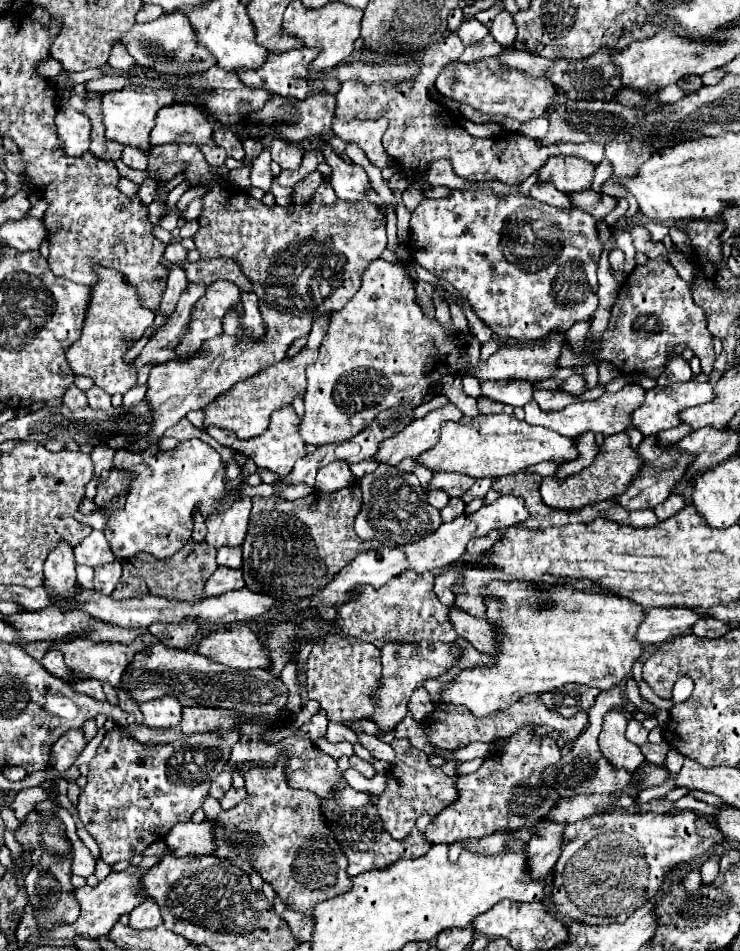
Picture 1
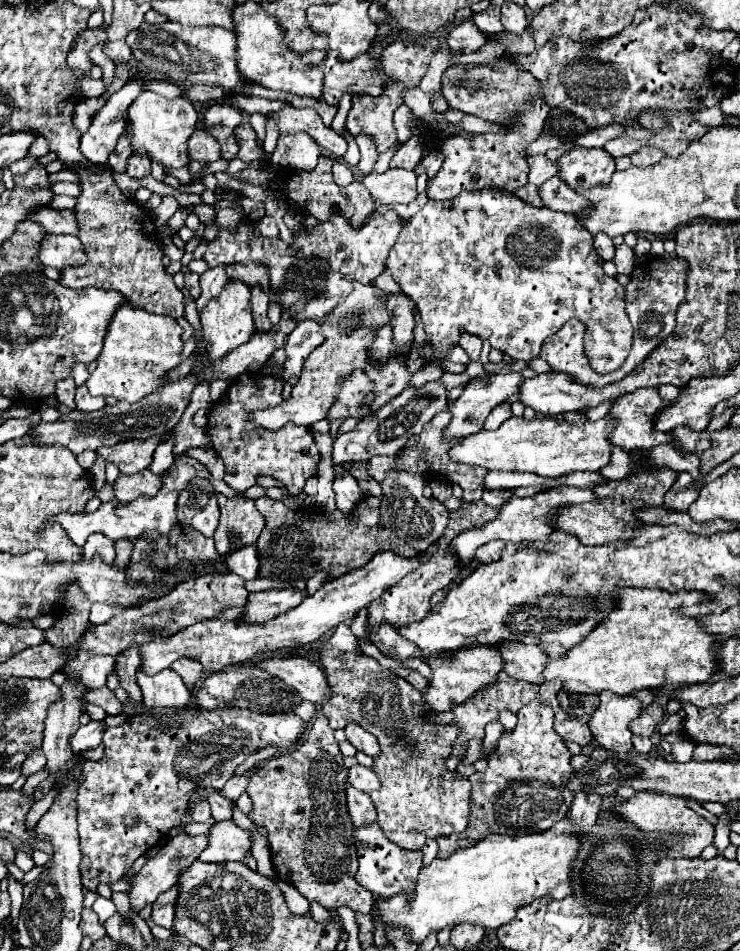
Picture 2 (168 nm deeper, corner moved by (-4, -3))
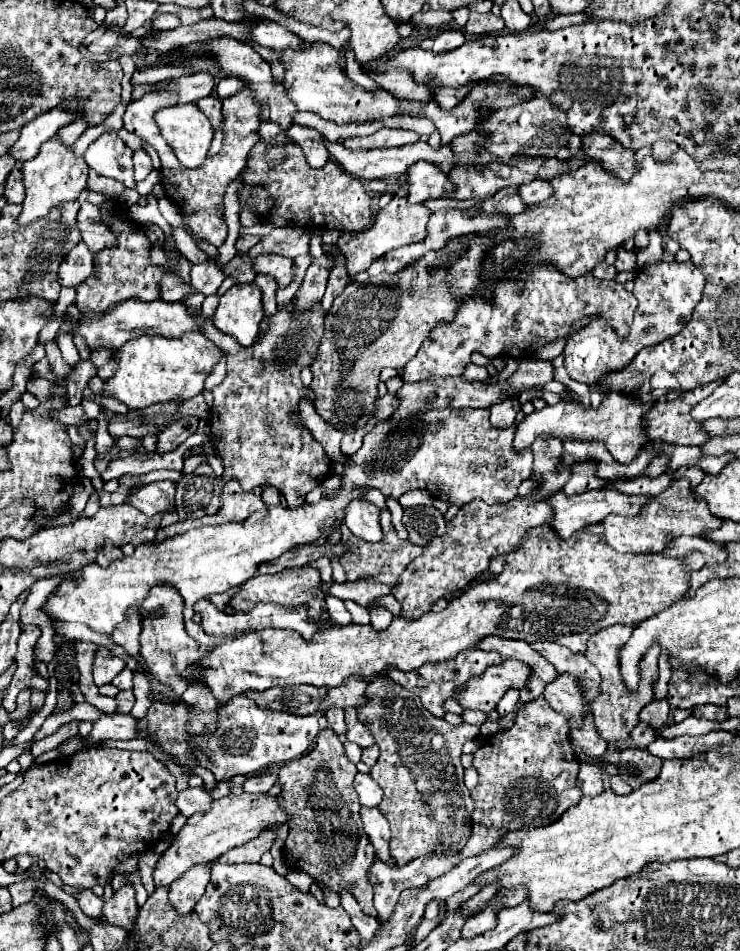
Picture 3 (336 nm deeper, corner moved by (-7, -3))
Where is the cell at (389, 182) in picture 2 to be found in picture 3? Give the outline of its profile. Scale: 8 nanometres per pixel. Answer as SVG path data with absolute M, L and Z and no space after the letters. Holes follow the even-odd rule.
M427 161L413 163L407 169L405 185L409 191L409 203L421 203L425 199L439 199L451 189L451 183L447 183L447 175Z

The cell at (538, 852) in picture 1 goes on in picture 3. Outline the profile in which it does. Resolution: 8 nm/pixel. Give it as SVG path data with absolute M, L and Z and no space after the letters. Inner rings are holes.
M581 763L579 767L579 777L577 777L577 785L583 791L583 795L599 795L605 791L603 787L603 775L601 775L601 767L591 765L591 763Z

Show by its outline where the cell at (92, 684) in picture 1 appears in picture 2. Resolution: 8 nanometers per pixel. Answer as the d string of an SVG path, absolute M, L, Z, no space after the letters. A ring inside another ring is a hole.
M108 687L86 691L86 693L84 693L84 699L90 701L90 703L100 705L108 715L118 715L118 713L122 713L122 703L116 699L116 695L114 695Z

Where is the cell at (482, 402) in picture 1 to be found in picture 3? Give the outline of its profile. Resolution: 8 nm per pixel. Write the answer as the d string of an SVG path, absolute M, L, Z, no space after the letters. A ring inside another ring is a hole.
M509 397L505 401L491 405L489 409L491 409L491 425L495 425L497 429L507 429L515 423L515 415L521 409L521 405L515 397Z

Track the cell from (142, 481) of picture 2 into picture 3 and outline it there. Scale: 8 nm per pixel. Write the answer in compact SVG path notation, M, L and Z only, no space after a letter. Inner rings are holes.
M159 481L135 487L129 493L129 503L147 515L165 513L175 509L175 483Z

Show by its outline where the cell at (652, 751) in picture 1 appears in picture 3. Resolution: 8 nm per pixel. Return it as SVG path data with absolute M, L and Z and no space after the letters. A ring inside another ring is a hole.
M641 723L631 731L631 741L635 747L647 747L655 737L657 737L657 733L653 729L641 727Z

